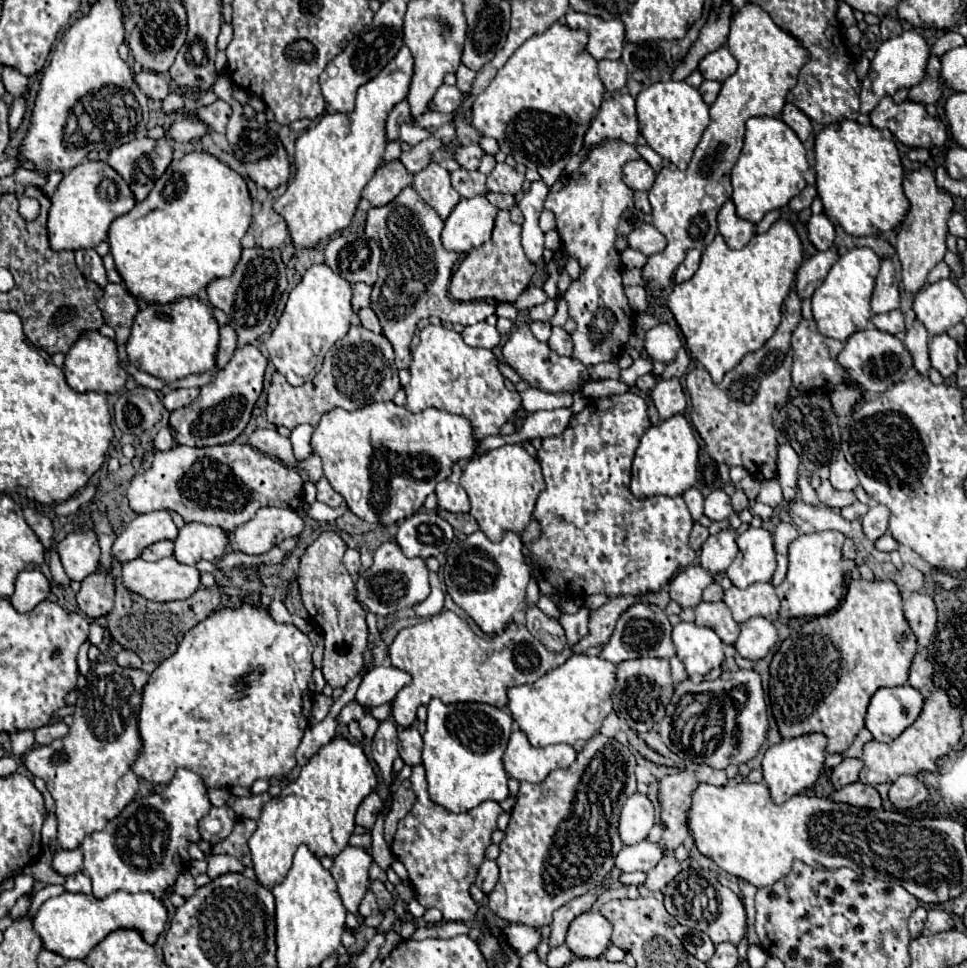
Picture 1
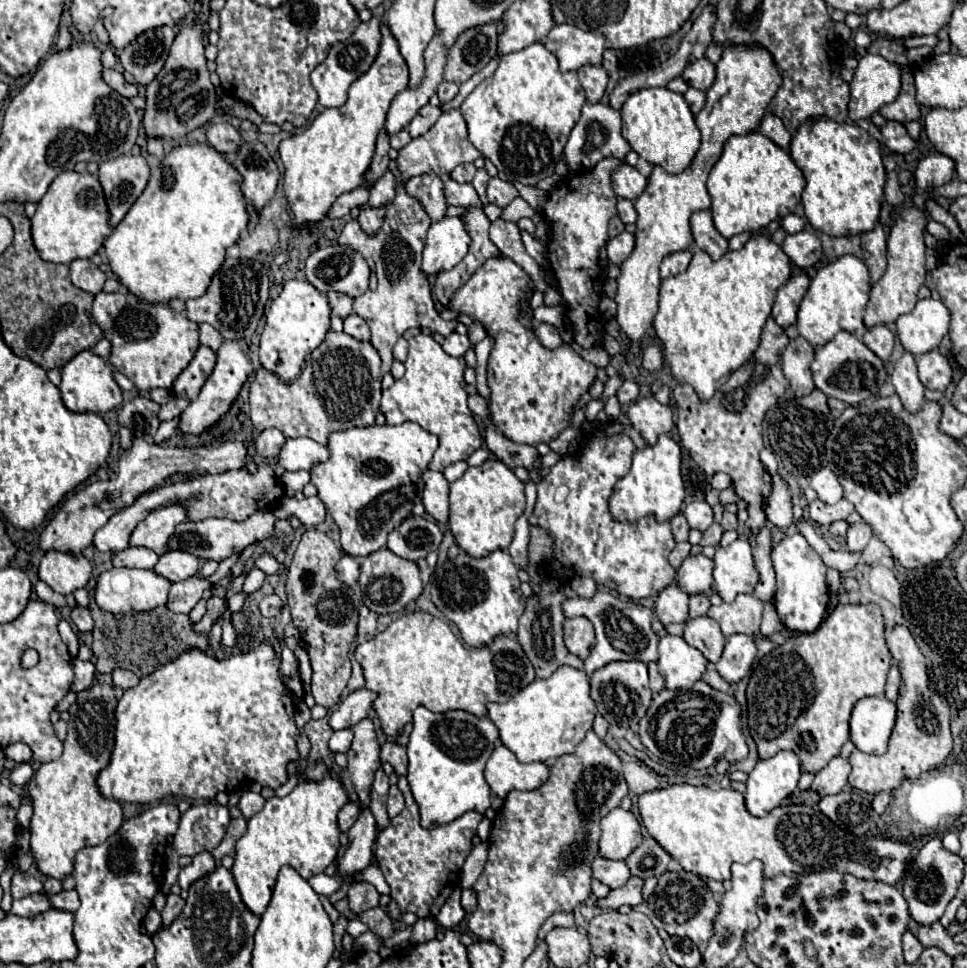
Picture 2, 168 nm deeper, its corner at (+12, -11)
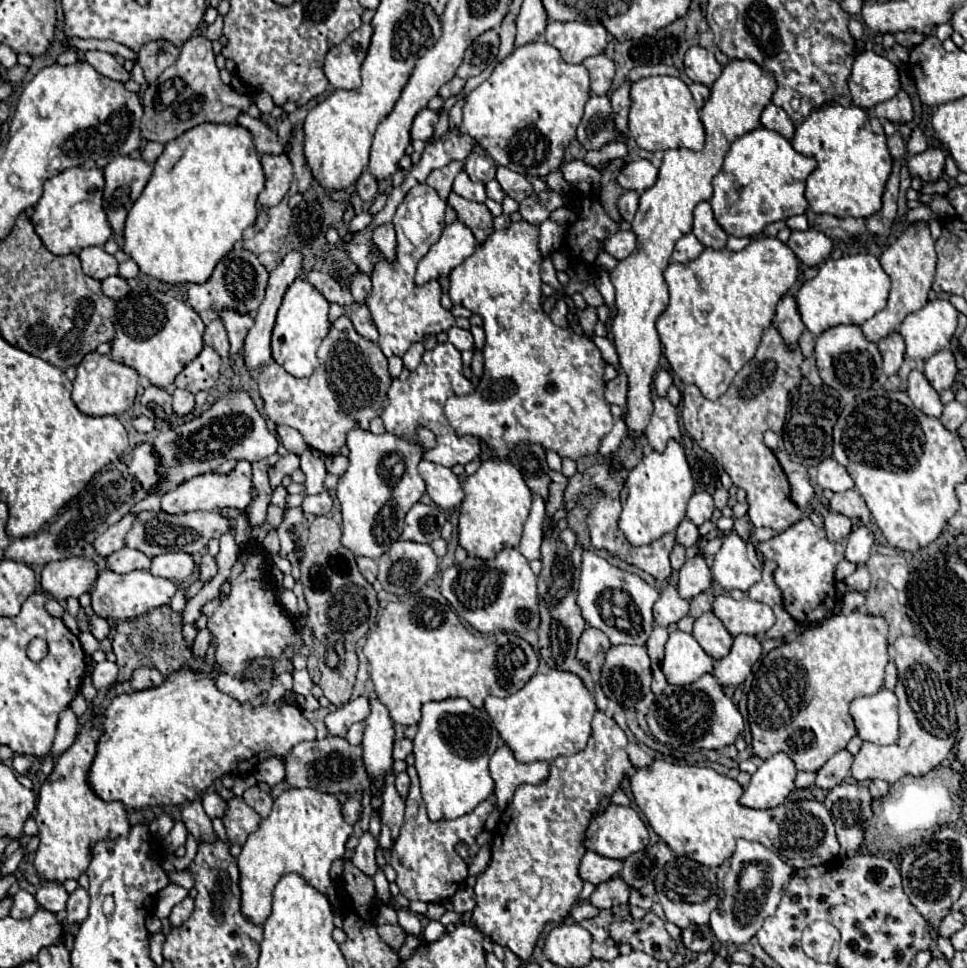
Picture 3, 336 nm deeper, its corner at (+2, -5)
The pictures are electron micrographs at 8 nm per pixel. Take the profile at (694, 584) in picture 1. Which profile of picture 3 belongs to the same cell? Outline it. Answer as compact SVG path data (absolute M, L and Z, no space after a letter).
M668 584L660 592L660 600L654 604L654 618L660 626L676 624L682 616L688 614L688 600L684 600L674 584Z

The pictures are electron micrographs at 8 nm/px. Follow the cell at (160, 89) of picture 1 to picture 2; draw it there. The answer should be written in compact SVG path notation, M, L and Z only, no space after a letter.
M104 68L104 70L102 70L102 80L104 80L112 90L116 90L118 94L122 94L122 96L126 96L126 98L132 98L132 96L138 94L136 86L134 86L134 84L128 84L118 70Z

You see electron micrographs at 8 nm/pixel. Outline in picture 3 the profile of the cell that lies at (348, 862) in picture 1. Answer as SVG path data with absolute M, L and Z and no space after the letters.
M370 698L370 716L362 722L364 735L362 746L362 764L370 778L372 794L372 812L382 810L380 790L384 788L384 780L392 770L392 746L394 746L394 724L386 710L386 706Z

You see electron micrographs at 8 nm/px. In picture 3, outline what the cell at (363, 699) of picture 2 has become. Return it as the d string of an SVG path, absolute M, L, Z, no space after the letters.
M360 696L330 712L326 716L326 728L332 736L344 736L352 724L362 722L368 714L370 714L370 702L366 696Z

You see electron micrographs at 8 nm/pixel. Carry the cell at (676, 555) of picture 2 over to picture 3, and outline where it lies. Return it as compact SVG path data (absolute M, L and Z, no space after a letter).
M674 546L674 550L672 550L672 554L670 554L670 562L672 562L672 568L674 570L678 570L684 562L686 562L686 548L684 546Z

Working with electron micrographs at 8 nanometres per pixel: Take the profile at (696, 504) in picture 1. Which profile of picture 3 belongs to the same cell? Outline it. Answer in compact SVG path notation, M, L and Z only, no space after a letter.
M684 518L682 522L680 522L680 526L676 528L676 542L680 544L680 546L692 546L696 540L700 538L700 532L698 532L698 526L692 522L692 520L688 520L688 518Z

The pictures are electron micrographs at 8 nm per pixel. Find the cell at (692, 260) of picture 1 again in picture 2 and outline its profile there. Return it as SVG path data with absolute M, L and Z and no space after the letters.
M680 250L680 252L668 254L660 264L660 276L668 278L668 276L676 276L676 274L684 272L688 268L690 260L692 260L692 252L690 250Z

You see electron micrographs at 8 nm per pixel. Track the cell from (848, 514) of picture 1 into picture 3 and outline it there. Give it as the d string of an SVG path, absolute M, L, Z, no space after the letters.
M828 512L824 516L824 530L828 534L828 540L842 542L852 532L852 520L848 516L844 516L844 514Z

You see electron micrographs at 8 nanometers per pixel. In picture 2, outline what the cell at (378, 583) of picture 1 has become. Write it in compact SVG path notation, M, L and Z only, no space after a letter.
M382 548L382 550L366 556L362 560L360 570L362 570L362 574L360 574L358 584L362 588L362 600L372 612L378 612L378 614L400 612L406 608L406 604L410 604L412 600L416 600L422 594L422 580L420 580L420 570L416 566L416 562L400 558L394 552L390 552L388 548Z

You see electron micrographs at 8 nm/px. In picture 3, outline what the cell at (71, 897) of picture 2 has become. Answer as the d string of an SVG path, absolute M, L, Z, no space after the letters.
M84 888L74 890L68 896L68 904L66 904L66 920L68 920L68 924L84 922L84 918L88 916L88 904L90 904L88 890L84 890Z

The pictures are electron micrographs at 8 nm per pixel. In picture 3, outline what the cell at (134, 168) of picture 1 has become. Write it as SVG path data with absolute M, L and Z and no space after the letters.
M116 156L104 168L104 210L116 234L122 234L126 214L146 188L152 168L146 160L134 160L130 156Z

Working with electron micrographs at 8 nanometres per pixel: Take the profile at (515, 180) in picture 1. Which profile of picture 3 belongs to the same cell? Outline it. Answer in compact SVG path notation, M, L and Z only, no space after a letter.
M498 166L496 180L500 182L502 190L504 190L510 198L514 198L516 202L526 200L526 198L534 192L534 190L532 190L532 184L530 184L522 174L518 174L518 172L514 172L514 170L508 170L508 168L504 168L504 166Z

